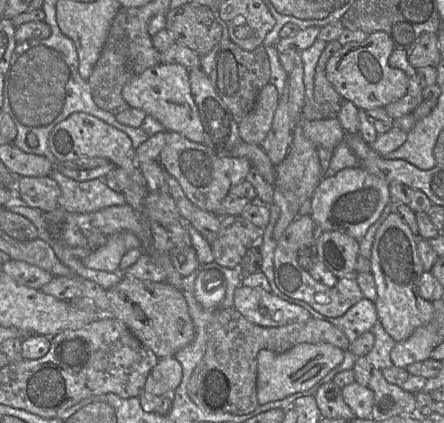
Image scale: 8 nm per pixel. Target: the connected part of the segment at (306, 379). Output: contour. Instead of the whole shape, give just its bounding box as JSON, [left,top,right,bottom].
[257,343,344,405]

